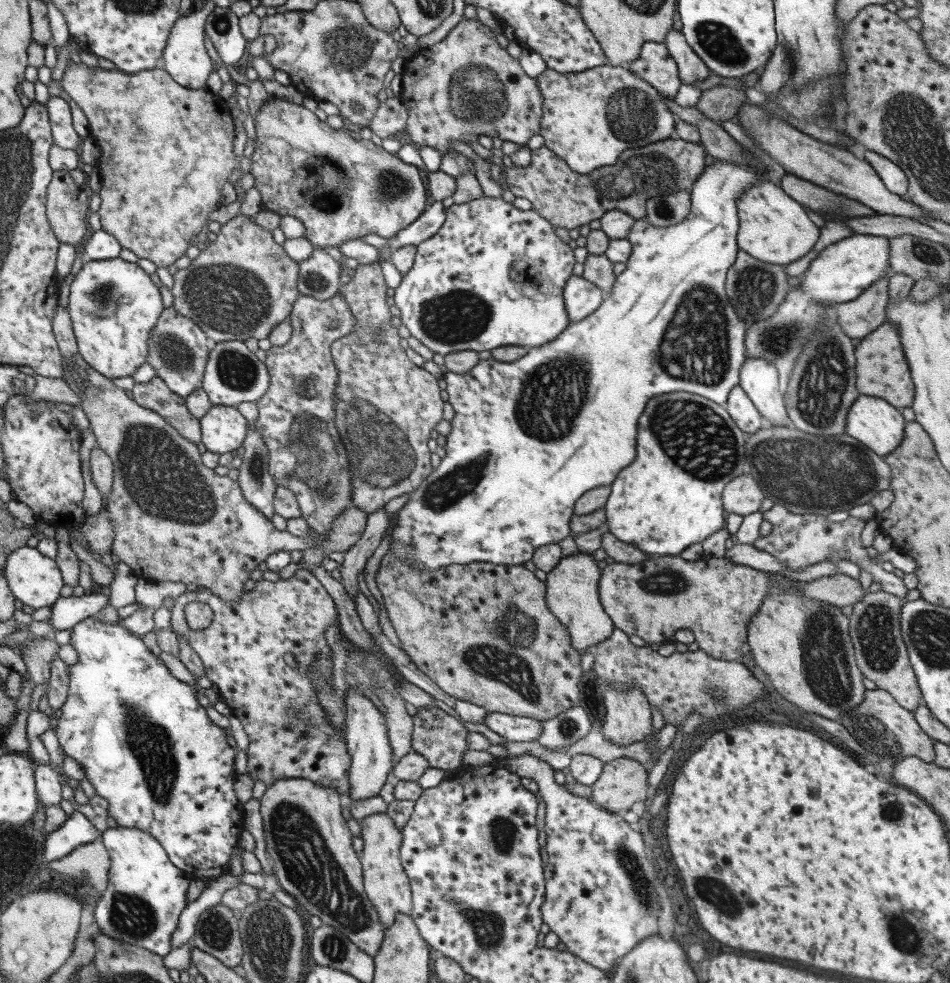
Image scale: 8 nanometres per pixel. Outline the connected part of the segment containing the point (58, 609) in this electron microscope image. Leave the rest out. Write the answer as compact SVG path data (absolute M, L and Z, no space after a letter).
M90 594L80 597L61 597L51 607L51 617L47 622L57 631L72 630L86 618L100 616L104 607L109 604L108 596L105 594Z

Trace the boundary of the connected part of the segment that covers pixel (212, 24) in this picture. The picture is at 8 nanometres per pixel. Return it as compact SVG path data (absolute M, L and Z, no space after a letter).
M230 7L214 8L208 15L205 34L210 37L224 64L235 66L244 56L248 42L241 33L238 16Z

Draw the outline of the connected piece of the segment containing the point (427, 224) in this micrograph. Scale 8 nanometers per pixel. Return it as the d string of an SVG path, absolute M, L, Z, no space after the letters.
M433 201L410 226L399 230L388 240L388 248L403 248L407 245L418 247L420 243L434 236L445 221L445 208L441 201Z

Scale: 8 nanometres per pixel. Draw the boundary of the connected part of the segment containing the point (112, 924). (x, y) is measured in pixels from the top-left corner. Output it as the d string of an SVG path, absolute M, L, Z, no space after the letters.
M108 827L101 834L111 858L108 882L93 915L99 930L122 943L140 945L166 956L171 950L172 932L187 905L190 877L170 862L165 848L147 832L137 828Z

